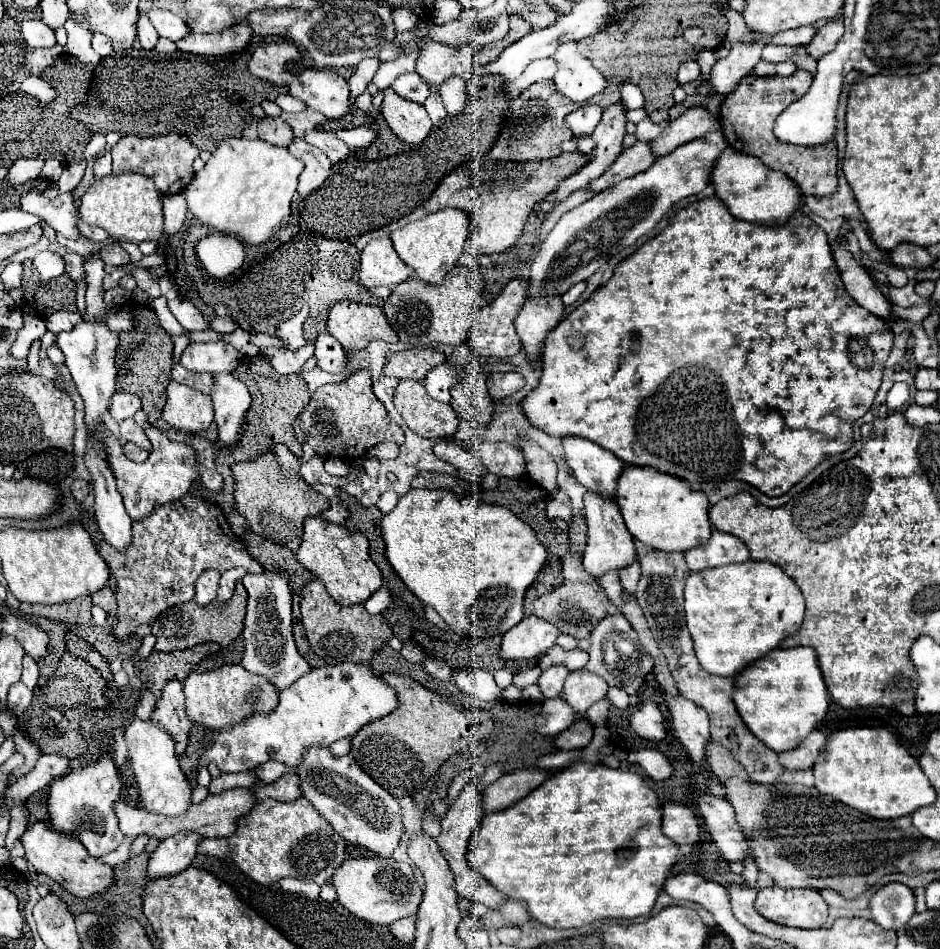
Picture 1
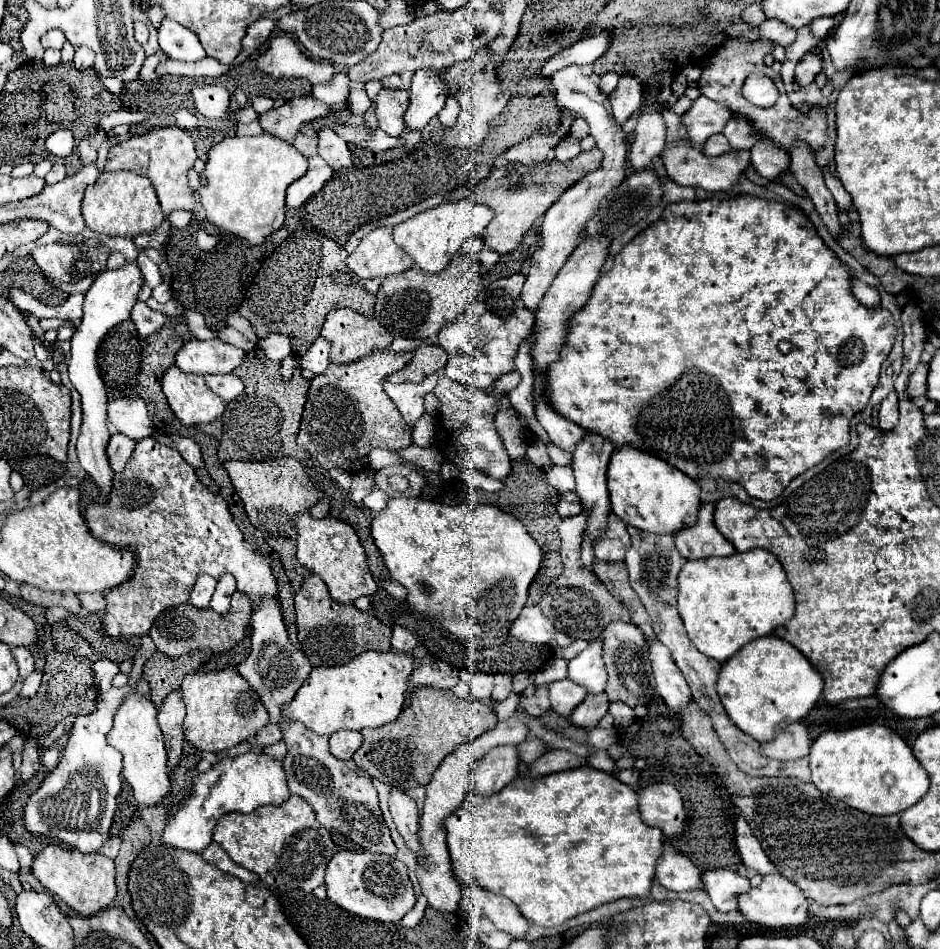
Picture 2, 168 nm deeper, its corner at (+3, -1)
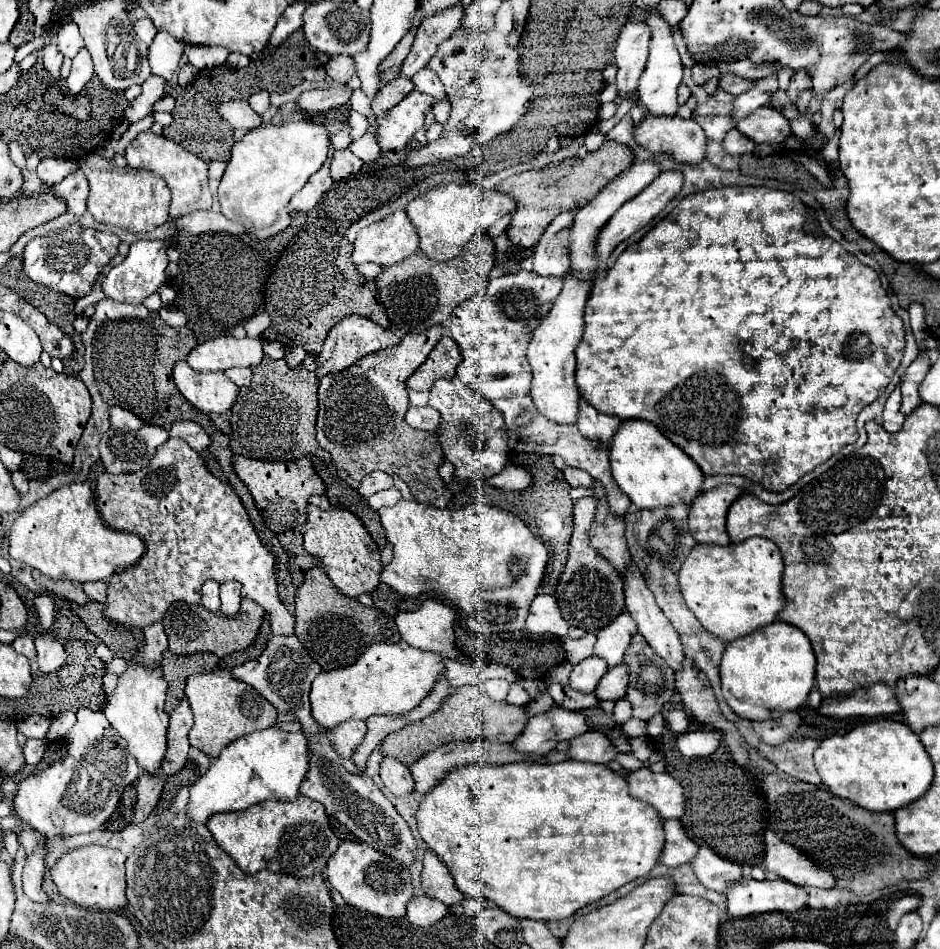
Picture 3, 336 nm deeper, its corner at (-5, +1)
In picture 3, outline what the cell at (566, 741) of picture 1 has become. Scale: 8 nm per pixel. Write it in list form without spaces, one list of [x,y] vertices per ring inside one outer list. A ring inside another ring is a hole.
[[[619,663],[603,675],[595,693],[599,701],[619,701],[625,697],[627,687],[629,687],[629,669],[625,663]]]

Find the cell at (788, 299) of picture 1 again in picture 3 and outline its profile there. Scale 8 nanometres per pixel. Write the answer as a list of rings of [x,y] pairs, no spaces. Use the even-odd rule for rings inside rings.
[[[721,187],[683,197],[639,243],[629,245],[617,257],[603,279],[595,279],[585,305],[585,333],[575,349],[577,387],[579,395],[597,411],[619,415],[619,419],[645,419],[655,423],[665,437],[679,445],[701,467],[705,475],[743,475],[769,491],[781,493],[805,473],[825,463],[831,455],[839,453],[841,447],[857,441],[857,415],[885,391],[903,359],[903,349],[903,323],[893,313],[879,275],[837,241],[827,237],[819,229],[813,211],[799,197],[767,187]]]

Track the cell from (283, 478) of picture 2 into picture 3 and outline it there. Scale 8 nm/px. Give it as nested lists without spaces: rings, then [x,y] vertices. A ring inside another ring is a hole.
[[[233,455],[233,469],[251,491],[261,517],[265,519],[267,527],[273,533],[281,533],[303,525],[307,517],[305,513],[307,499],[311,495],[325,493],[325,483],[319,479],[311,459],[307,457],[295,459],[295,461],[265,461],[265,459],[245,457],[245,455]]]

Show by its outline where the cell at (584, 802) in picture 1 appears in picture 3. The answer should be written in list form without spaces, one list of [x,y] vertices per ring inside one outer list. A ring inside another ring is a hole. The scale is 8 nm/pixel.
[[[517,761],[517,763],[503,763],[503,765],[491,765],[491,763],[461,765],[449,771],[429,793],[425,793],[425,799],[421,801],[415,817],[417,817],[417,829],[421,839],[425,841],[429,851],[433,851],[447,865],[455,881],[455,887],[463,895],[493,901],[499,909],[503,909],[513,917],[539,919],[539,921],[563,921],[571,917],[575,911],[579,911],[581,907],[609,895],[617,887],[637,877],[647,877],[653,865],[657,863],[665,843],[659,813],[647,801],[641,801],[629,795],[625,777],[611,771],[607,765],[595,765],[595,763],[583,763],[583,761],[559,761],[559,763]]]

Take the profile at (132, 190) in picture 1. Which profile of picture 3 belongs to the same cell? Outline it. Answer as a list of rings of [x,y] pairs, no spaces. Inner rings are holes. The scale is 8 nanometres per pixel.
[[[89,155],[79,163],[91,187],[87,209],[99,223],[119,227],[127,233],[147,233],[169,221],[169,187],[157,173],[117,167],[111,159],[101,155]]]

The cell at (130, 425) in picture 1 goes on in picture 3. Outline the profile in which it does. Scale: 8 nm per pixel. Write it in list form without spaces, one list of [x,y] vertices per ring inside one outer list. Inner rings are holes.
[[[169,439],[163,447],[159,447],[159,451],[155,453],[155,457],[151,459],[151,463],[143,469],[143,471],[137,471],[137,473],[131,473],[131,475],[123,475],[123,477],[113,477],[111,473],[103,473],[99,475],[97,479],[97,507],[99,507],[99,513],[103,517],[103,521],[113,527],[113,529],[119,529],[119,531],[129,531],[129,533],[135,533],[139,535],[143,541],[145,541],[145,553],[143,557],[133,565],[133,567],[127,567],[119,573],[113,573],[111,579],[107,581],[107,617],[113,619],[113,621],[119,621],[119,623],[125,623],[125,625],[131,625],[131,627],[139,627],[143,629],[145,625],[153,623],[153,621],[159,621],[165,611],[173,605],[173,601],[185,601],[185,603],[199,603],[199,595],[201,595],[201,585],[207,581],[207,579],[215,579],[217,583],[225,583],[225,581],[239,581],[242,585],[242,597],[255,601],[269,615],[271,615],[271,629],[273,633],[277,635],[291,635],[293,633],[293,625],[295,625],[295,619],[293,615],[285,609],[285,605],[281,603],[279,595],[277,595],[277,581],[275,581],[275,575],[273,575],[273,569],[275,569],[275,559],[273,559],[273,553],[269,549],[265,549],[265,545],[261,543],[261,539],[257,537],[253,525],[249,523],[249,517],[247,517],[247,511],[243,509],[241,505],[241,499],[235,495],[235,491],[231,489],[229,483],[223,483],[221,479],[217,479],[213,473],[207,471],[205,467],[205,461],[201,459],[201,455],[197,451],[193,451],[183,439]]]

